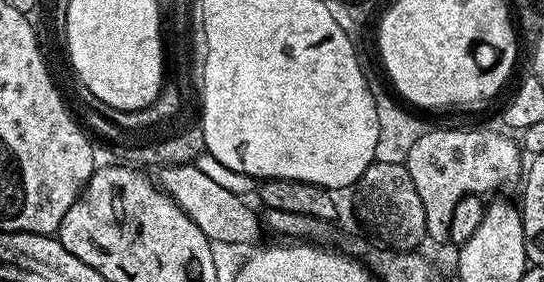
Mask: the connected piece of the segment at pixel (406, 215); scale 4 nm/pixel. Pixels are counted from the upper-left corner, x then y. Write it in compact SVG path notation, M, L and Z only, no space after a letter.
M373 161L357 181L355 193L357 210L361 213L362 220L378 234L376 237L386 247L416 251L420 247L417 245L426 241L423 200L419 200L419 192L415 192L415 183L404 164Z

